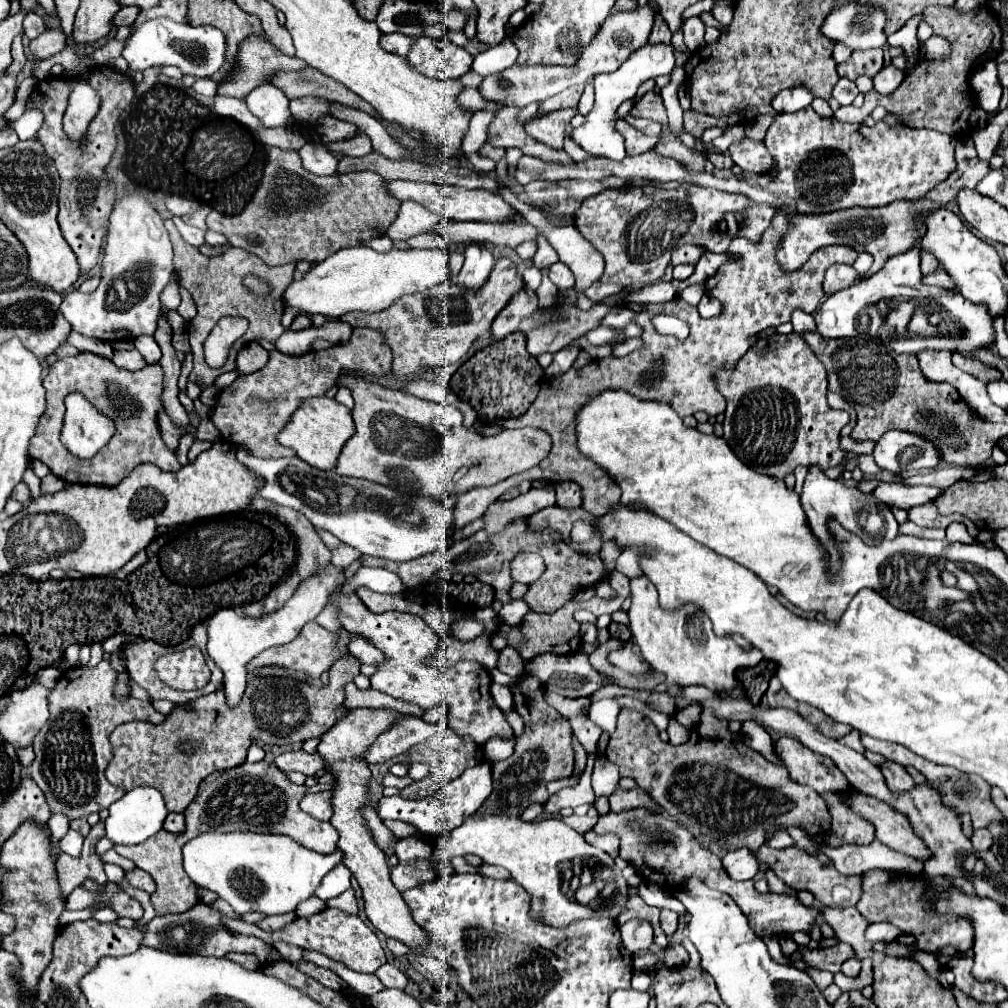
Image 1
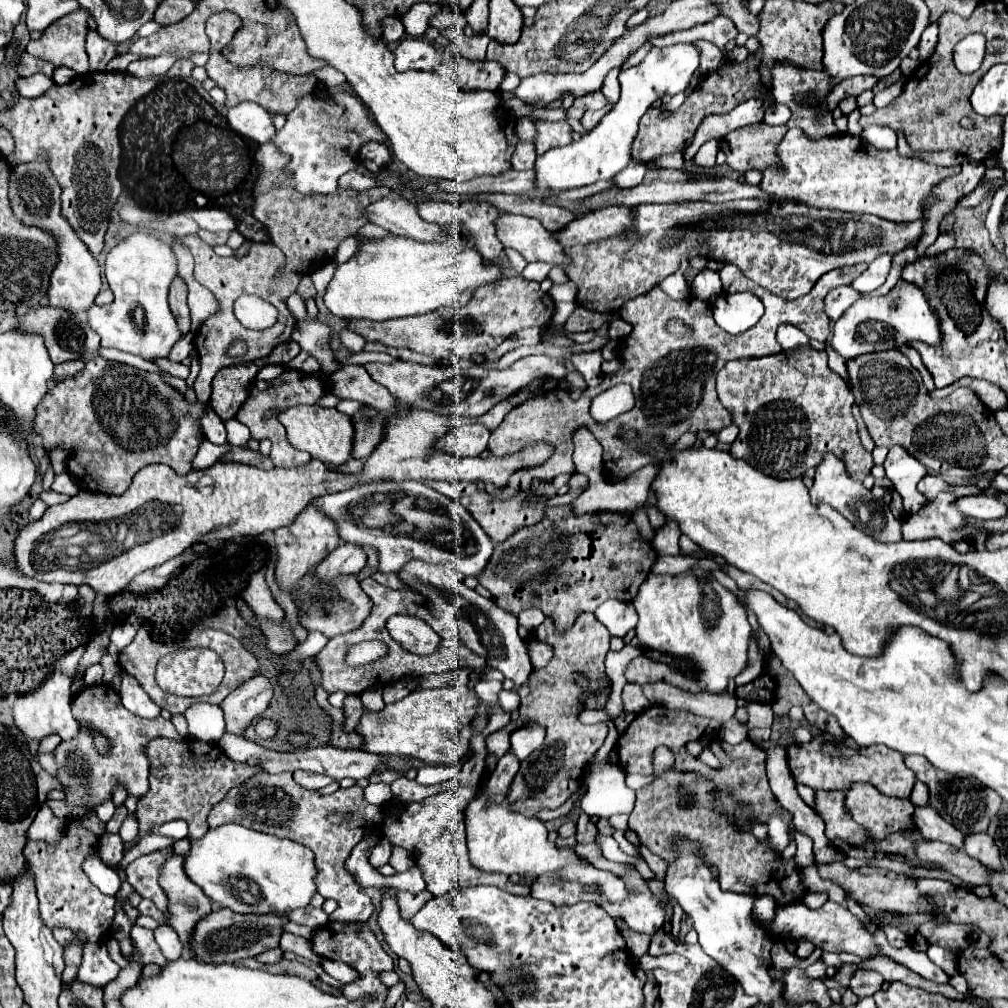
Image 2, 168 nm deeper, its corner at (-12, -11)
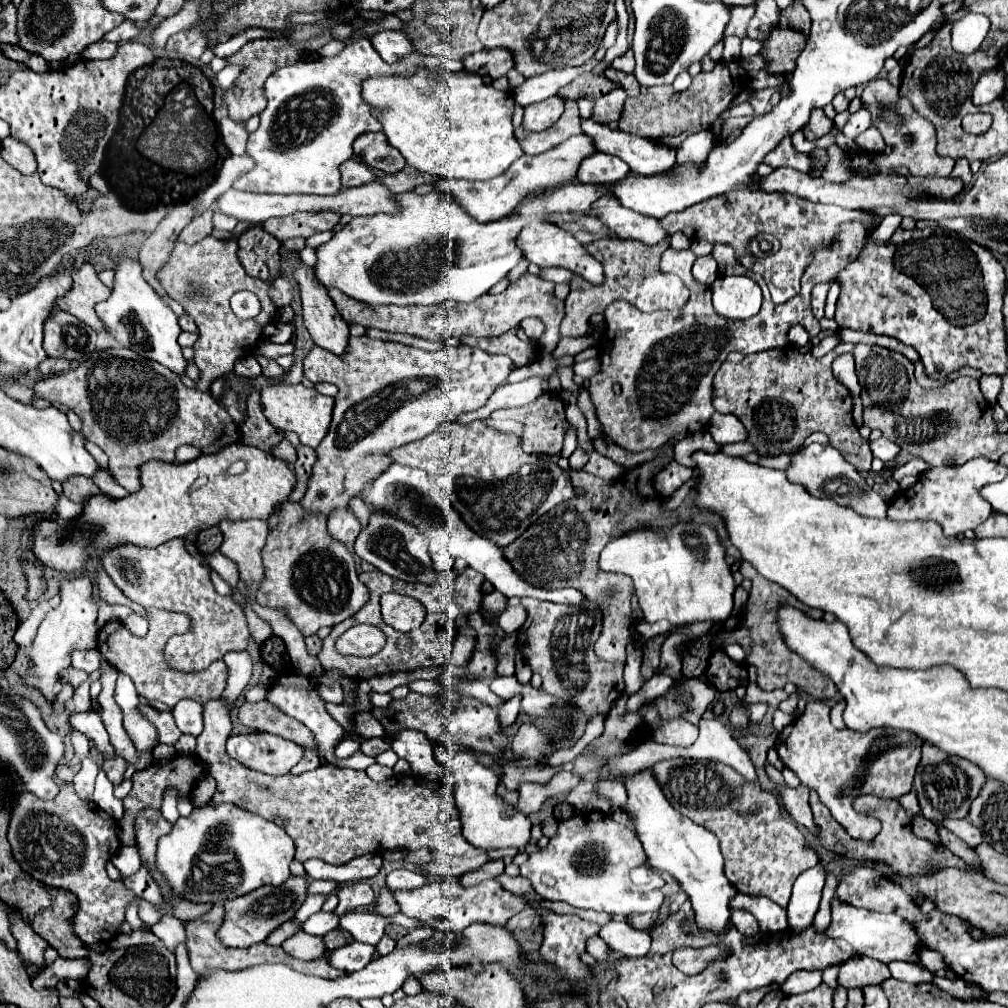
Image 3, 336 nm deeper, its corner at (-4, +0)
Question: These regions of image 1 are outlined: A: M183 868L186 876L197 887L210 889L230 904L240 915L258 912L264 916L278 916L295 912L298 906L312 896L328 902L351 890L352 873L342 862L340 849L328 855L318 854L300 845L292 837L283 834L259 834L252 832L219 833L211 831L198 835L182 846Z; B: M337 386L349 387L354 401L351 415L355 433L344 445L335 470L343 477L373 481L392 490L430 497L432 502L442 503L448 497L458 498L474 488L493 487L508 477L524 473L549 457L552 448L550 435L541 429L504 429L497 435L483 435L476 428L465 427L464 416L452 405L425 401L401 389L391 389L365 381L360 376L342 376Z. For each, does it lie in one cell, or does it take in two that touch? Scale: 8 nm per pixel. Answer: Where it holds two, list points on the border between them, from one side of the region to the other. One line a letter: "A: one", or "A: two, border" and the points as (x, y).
A: two, border (340, 863), (338, 862), (323, 877), (315, 891), (315, 895)
B: one

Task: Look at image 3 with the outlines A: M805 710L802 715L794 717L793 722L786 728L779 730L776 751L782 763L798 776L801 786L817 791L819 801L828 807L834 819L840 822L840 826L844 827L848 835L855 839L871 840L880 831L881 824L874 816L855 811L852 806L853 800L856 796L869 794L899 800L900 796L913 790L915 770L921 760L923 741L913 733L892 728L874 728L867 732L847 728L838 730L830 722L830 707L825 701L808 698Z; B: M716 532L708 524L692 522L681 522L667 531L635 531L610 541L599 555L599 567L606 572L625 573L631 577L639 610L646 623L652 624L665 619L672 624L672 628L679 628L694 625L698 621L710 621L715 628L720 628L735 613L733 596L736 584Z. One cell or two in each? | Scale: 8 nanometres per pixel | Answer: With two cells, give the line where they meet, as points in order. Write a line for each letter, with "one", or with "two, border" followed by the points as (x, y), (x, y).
A: one
B: one

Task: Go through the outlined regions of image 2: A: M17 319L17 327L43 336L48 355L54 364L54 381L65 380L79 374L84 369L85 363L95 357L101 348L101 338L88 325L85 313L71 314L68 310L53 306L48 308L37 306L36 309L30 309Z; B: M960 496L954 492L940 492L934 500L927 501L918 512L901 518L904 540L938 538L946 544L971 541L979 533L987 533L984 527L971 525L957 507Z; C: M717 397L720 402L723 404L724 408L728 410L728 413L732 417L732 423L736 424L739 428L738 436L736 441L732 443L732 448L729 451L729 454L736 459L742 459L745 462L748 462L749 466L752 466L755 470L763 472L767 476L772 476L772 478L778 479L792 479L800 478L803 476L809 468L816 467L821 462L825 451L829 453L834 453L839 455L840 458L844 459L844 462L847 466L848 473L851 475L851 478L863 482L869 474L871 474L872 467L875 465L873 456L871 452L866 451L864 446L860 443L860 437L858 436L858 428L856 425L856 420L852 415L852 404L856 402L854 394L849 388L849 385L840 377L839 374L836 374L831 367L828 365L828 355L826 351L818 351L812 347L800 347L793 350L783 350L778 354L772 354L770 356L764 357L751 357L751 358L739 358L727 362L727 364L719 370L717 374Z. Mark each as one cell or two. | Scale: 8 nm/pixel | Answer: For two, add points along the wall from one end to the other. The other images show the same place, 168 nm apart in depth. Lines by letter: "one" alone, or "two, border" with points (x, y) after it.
A: two, border (85, 362), (76, 359), (54, 365)
B: one
C: one

